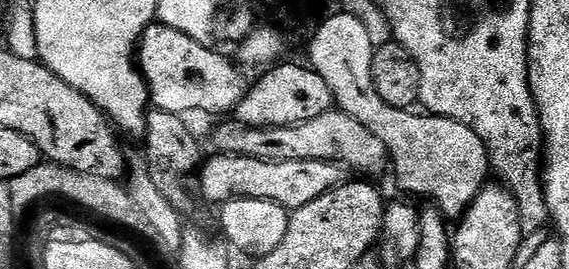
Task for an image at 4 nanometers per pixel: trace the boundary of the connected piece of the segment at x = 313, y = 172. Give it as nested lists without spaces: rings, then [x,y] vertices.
[[[214,153],[213,158],[206,157],[199,166],[199,178],[201,174],[201,194],[209,202],[217,202],[216,204],[224,204],[230,202],[233,198],[250,198],[251,200],[267,200],[268,202],[274,202],[279,204],[285,210],[290,212],[303,208],[303,204],[311,204],[311,200],[319,200],[319,196],[323,196],[323,192],[333,189],[334,186],[341,185],[343,181],[342,167],[340,165],[324,162],[323,160],[275,160],[274,162],[268,162],[267,160],[255,160],[251,156],[235,156],[234,154],[219,154]]]

